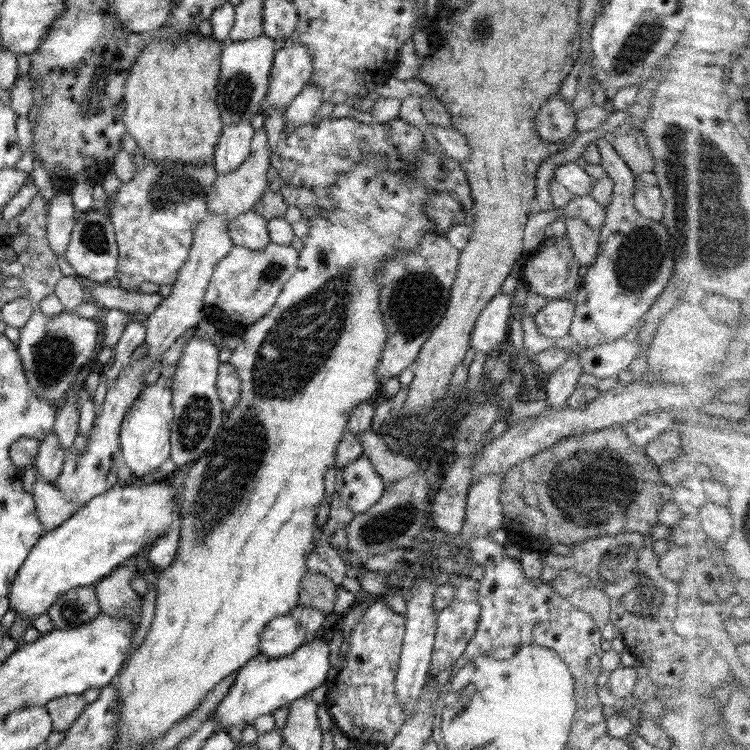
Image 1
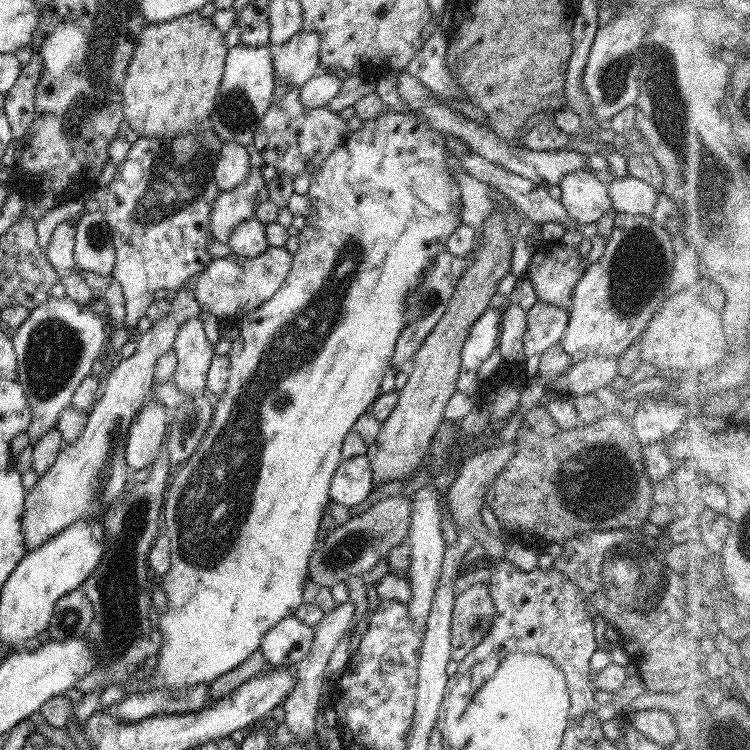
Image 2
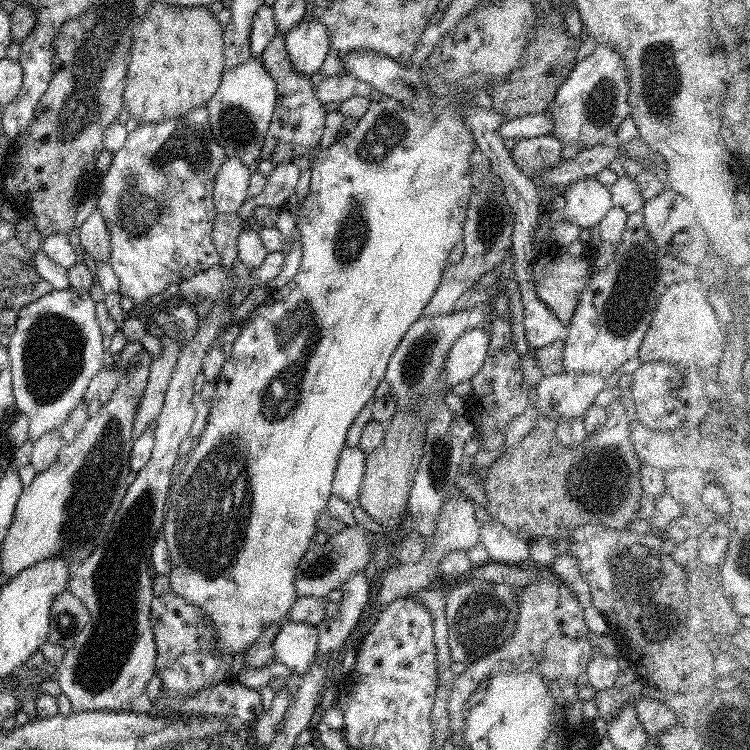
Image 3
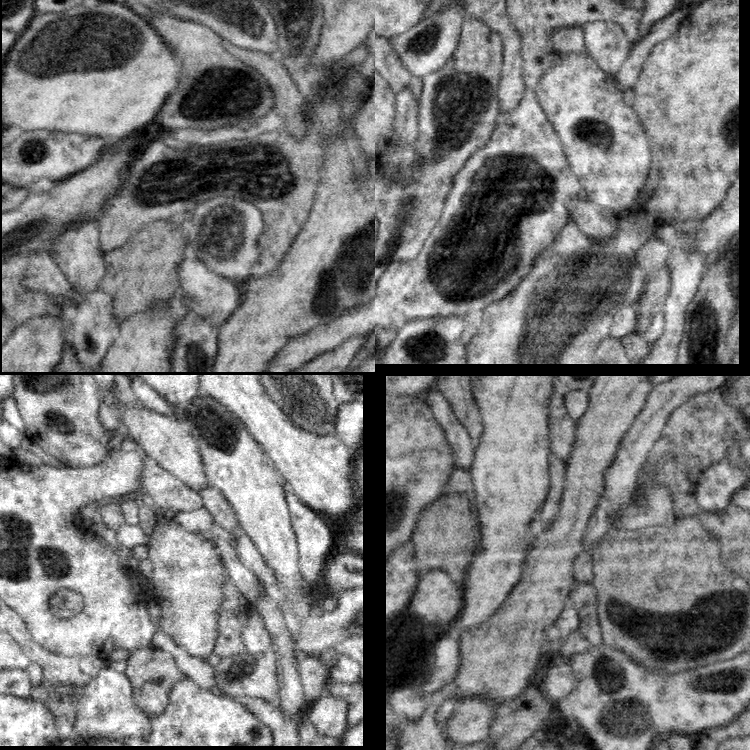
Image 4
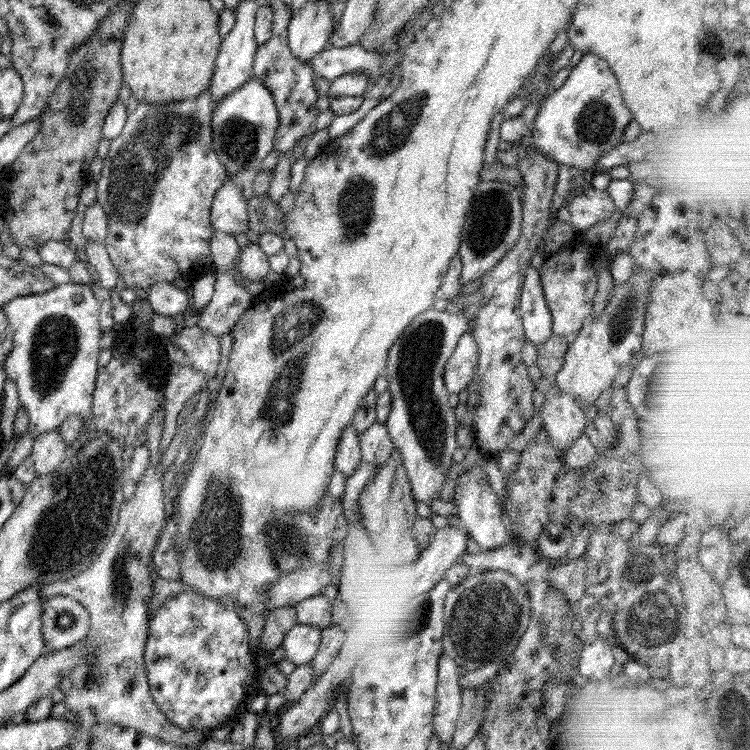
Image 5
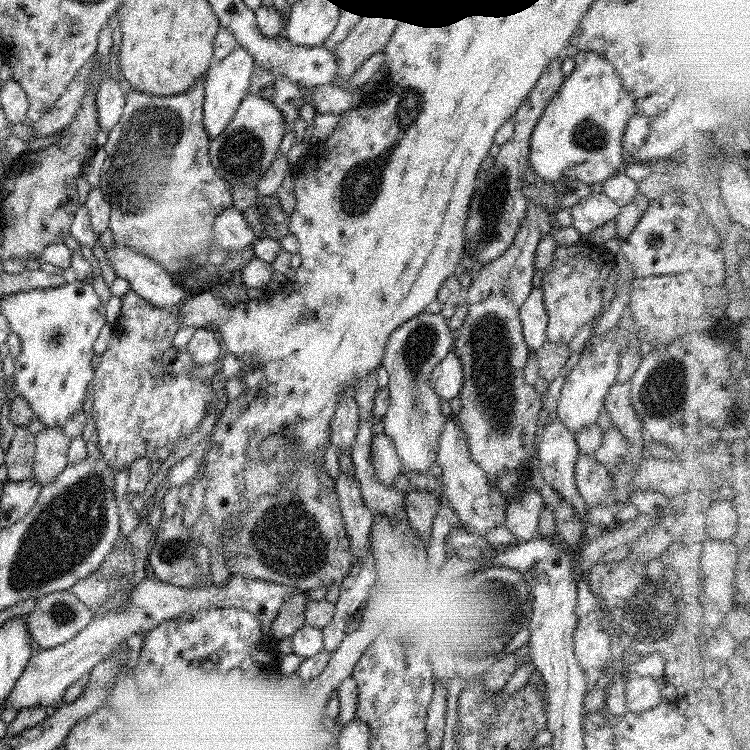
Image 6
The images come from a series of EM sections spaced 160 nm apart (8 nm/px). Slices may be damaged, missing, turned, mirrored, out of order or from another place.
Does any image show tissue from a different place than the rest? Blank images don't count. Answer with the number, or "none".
4

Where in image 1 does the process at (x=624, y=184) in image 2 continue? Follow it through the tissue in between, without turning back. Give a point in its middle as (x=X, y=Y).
(x=648, y=200)

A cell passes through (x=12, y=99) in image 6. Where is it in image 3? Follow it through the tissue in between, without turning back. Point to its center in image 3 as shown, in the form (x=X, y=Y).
(x=7, y=76)

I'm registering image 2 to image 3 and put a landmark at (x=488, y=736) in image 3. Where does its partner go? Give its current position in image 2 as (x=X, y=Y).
(x=488, y=736)

